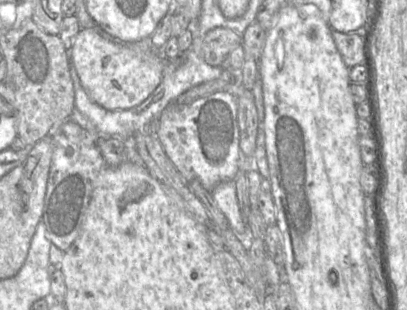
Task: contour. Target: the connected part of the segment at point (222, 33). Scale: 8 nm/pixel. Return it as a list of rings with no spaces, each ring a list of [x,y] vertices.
[[[218,27],[208,31],[202,43],[203,60],[211,66],[220,66],[229,54],[242,45],[241,36],[230,29]]]

